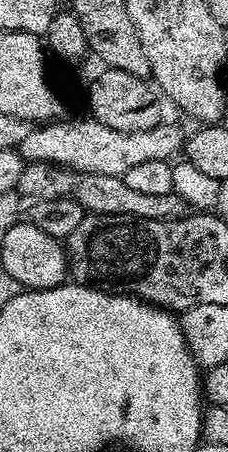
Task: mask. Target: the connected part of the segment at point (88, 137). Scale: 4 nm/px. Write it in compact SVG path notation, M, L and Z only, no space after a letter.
M94 119L87 121L60 120L58 123L47 123L42 127L32 128L17 147L17 152L24 162L43 162L65 169L74 169L76 174L113 175L122 177L140 163L171 161L180 156L184 148L185 133L175 125L160 123L149 131L125 133L105 127L105 123Z

